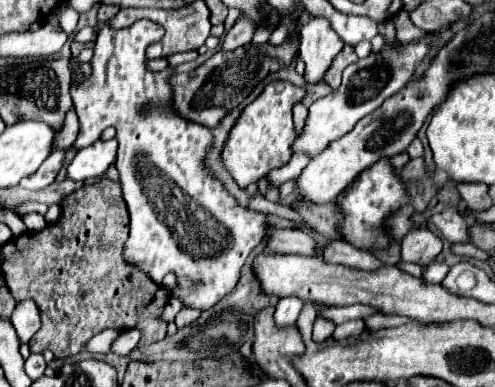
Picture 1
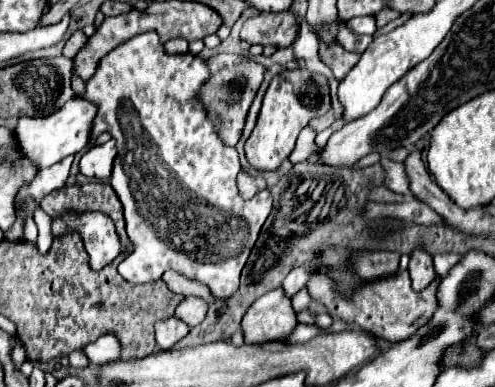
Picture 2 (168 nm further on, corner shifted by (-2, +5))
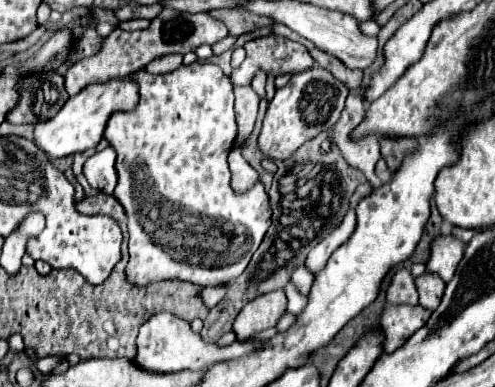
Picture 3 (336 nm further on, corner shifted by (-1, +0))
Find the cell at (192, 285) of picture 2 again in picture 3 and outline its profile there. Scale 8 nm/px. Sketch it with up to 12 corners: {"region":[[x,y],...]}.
{"region":[[228,285],[204,287],[202,299],[212,309],[222,301]]}

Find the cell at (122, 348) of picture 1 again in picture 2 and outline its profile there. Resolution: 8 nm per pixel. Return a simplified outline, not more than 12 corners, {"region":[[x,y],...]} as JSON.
{"region":[[101,336],[85,346],[93,366],[121,358],[117,336]]}

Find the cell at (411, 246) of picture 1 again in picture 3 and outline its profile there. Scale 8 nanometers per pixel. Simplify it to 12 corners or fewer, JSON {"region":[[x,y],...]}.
{"region":[[424,273],[416,289],[420,305],[434,311],[444,287],[438,275]]}

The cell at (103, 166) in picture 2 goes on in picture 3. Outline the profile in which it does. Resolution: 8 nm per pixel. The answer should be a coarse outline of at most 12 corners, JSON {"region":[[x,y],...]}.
{"region":[[106,147],[84,163],[90,187],[116,187],[116,151]]}

